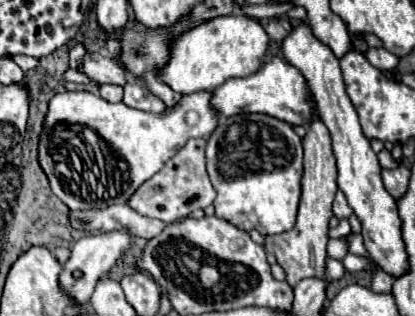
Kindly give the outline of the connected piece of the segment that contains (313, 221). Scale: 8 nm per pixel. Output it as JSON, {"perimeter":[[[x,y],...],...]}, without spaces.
{"perimeter":[[[315,118],[311,122],[311,128],[307,128],[307,136],[303,138],[305,148],[305,174],[301,182],[301,202],[299,202],[299,214],[297,224],[289,232],[273,234],[265,238],[265,250],[275,254],[279,266],[285,270],[285,280],[295,286],[303,278],[327,278],[325,272],[325,260],[327,260],[327,242],[329,242],[329,220],[333,216],[333,200],[337,192],[337,168],[335,168],[335,156],[331,150],[331,136],[325,128],[325,124]]]}

